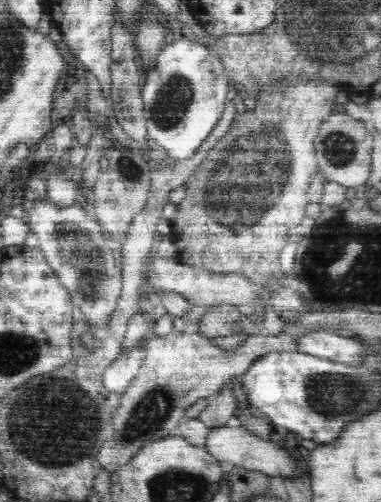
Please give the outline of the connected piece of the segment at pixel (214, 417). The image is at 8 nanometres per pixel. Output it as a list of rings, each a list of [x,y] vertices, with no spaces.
[[[224,385],[220,393],[215,394],[208,401],[206,409],[202,410],[198,419],[206,424],[206,427],[217,428],[225,426],[230,417],[236,415],[238,406],[231,392],[230,385]]]

